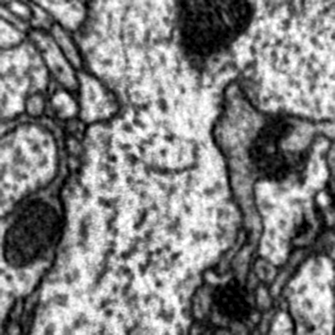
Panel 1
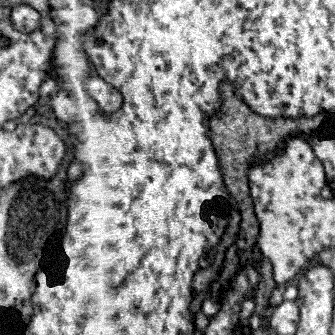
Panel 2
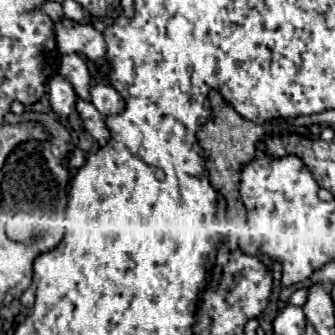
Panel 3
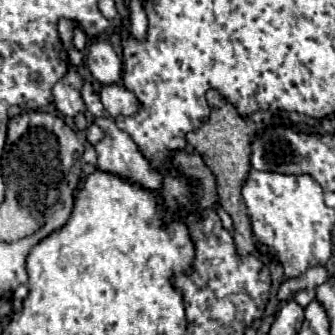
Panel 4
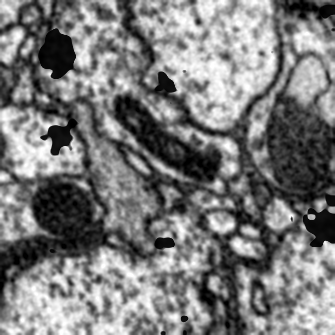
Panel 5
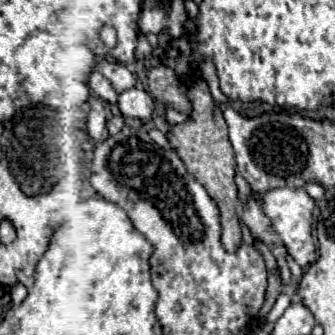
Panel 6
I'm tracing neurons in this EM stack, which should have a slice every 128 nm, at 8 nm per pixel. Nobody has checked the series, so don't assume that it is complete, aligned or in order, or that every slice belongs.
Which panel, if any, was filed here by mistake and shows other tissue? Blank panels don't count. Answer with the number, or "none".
none

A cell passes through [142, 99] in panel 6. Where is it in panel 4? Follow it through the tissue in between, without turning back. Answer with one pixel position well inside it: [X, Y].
[118, 102]

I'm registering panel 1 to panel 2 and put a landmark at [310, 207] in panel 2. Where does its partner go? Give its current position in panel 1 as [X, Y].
[310, 213]

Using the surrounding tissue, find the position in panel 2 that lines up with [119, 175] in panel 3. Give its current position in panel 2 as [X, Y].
[123, 169]

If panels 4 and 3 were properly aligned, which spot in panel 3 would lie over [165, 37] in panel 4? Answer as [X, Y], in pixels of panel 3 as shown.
[161, 37]

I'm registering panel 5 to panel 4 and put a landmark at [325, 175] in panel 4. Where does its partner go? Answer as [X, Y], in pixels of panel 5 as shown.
[13, 198]

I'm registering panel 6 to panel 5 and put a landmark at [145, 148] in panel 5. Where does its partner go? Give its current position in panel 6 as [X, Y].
[185, 188]

